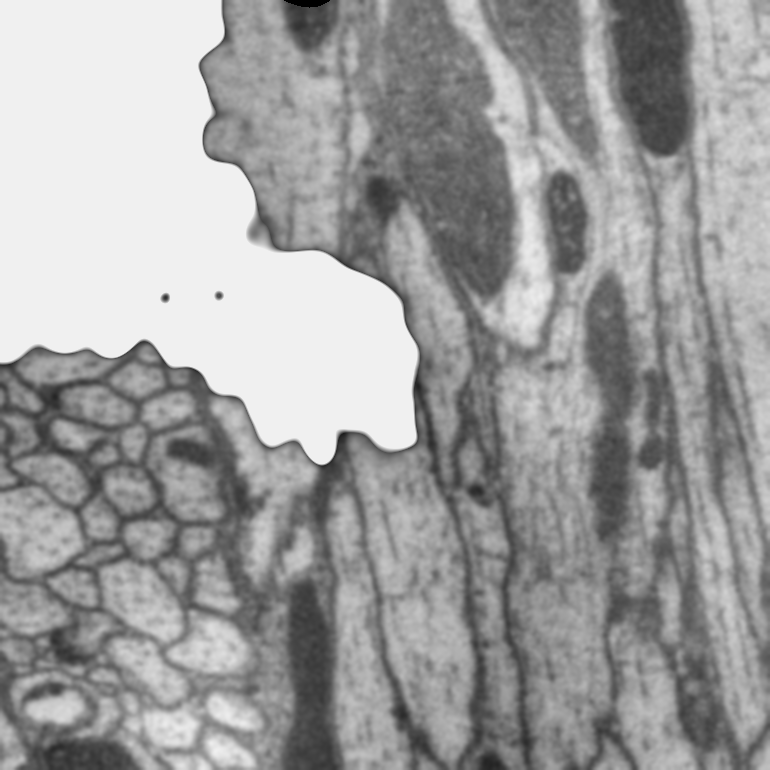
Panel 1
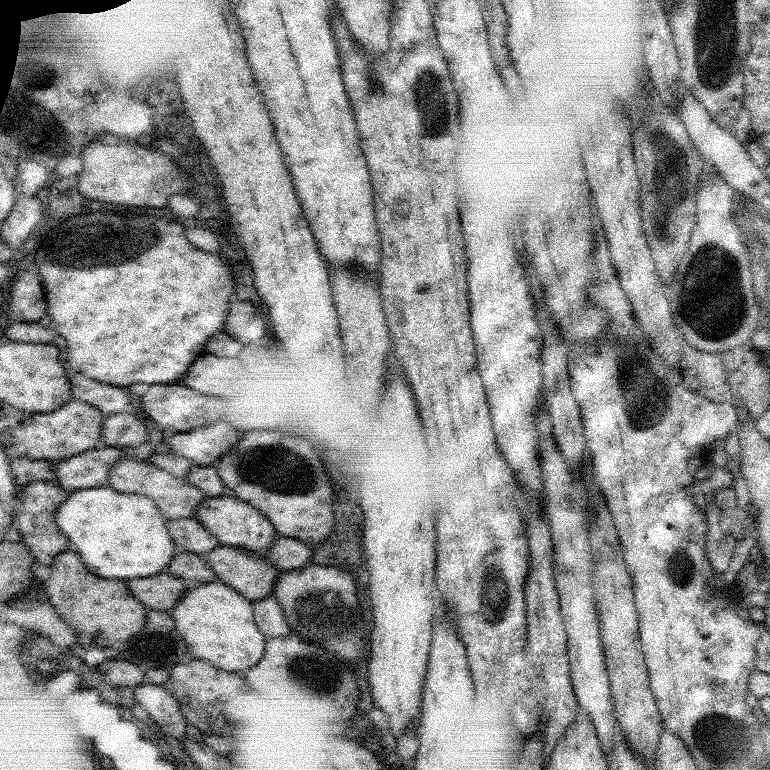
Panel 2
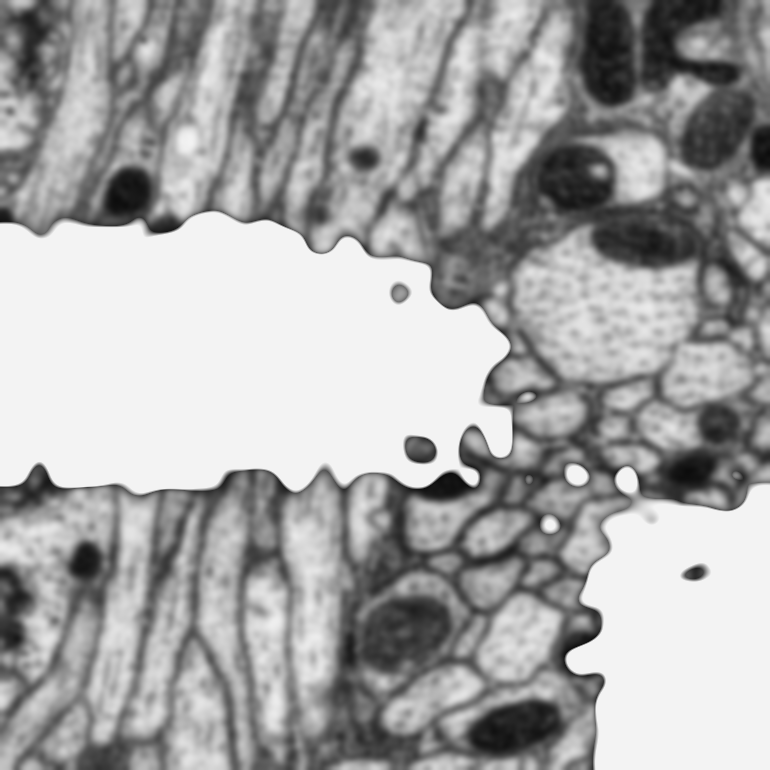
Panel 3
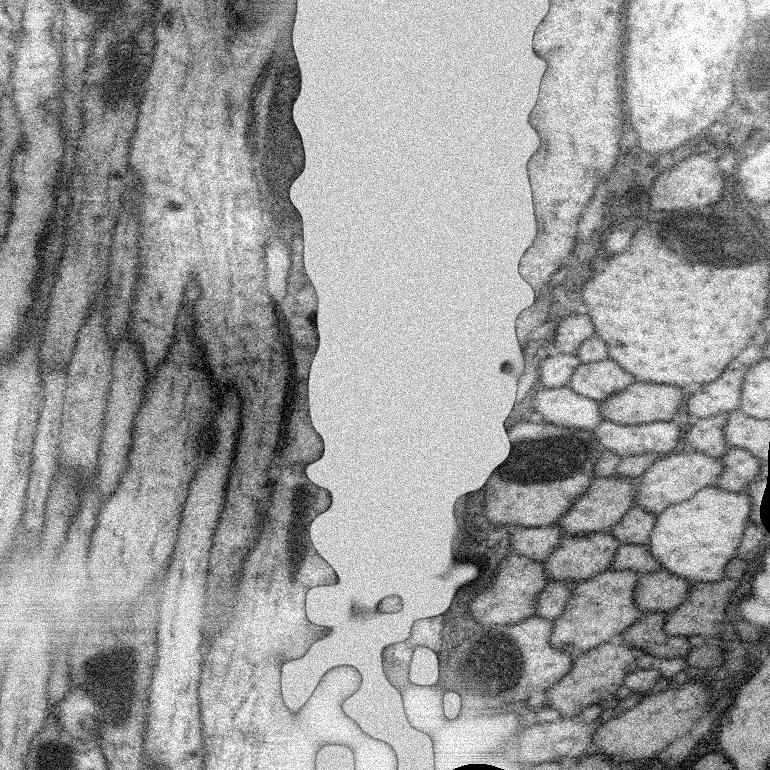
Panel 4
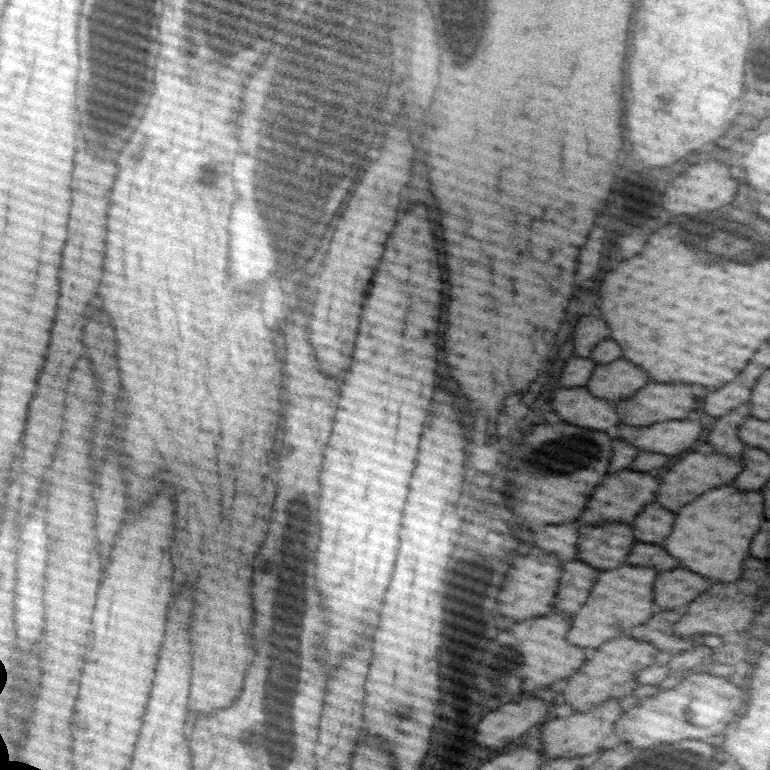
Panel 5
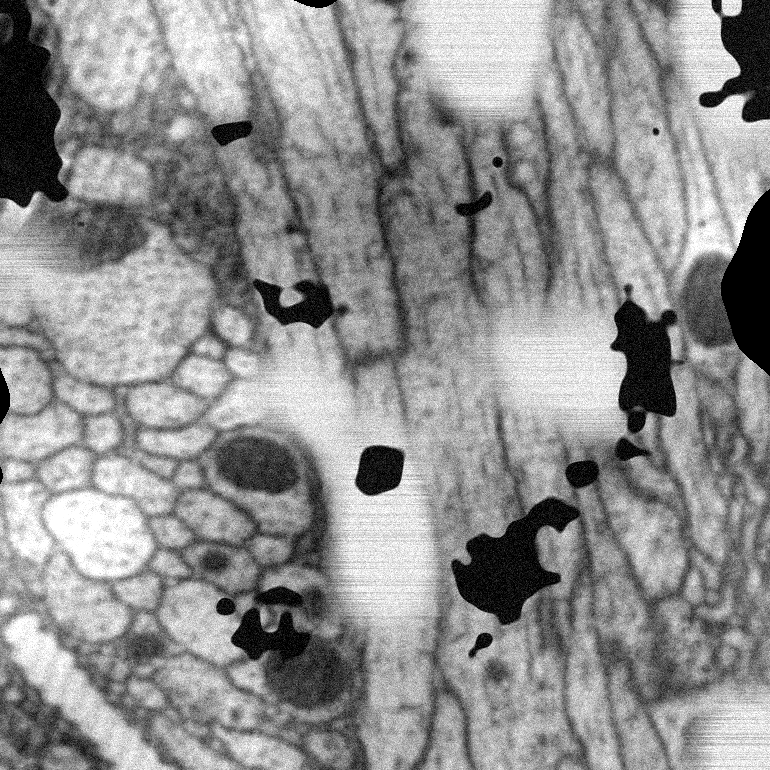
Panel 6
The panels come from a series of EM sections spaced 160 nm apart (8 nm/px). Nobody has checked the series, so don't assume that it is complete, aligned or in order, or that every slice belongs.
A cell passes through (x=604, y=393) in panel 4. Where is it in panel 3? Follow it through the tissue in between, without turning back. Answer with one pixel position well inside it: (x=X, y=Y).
(x=512, y=377)

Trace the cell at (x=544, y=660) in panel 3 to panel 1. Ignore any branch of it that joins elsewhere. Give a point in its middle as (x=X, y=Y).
(x=133, y=591)

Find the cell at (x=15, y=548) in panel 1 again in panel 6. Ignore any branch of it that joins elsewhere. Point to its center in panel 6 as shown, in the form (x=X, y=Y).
(x=106, y=535)

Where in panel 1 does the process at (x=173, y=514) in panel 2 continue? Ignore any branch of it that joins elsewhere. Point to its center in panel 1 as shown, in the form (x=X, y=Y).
(x=65, y=480)

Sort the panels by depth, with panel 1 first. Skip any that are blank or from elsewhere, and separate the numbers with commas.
1, 5, 4, 6, 2, 3

